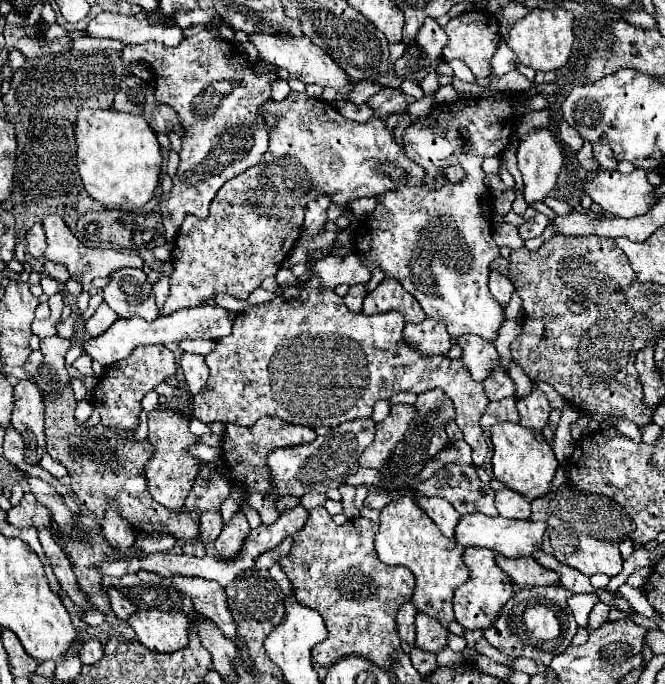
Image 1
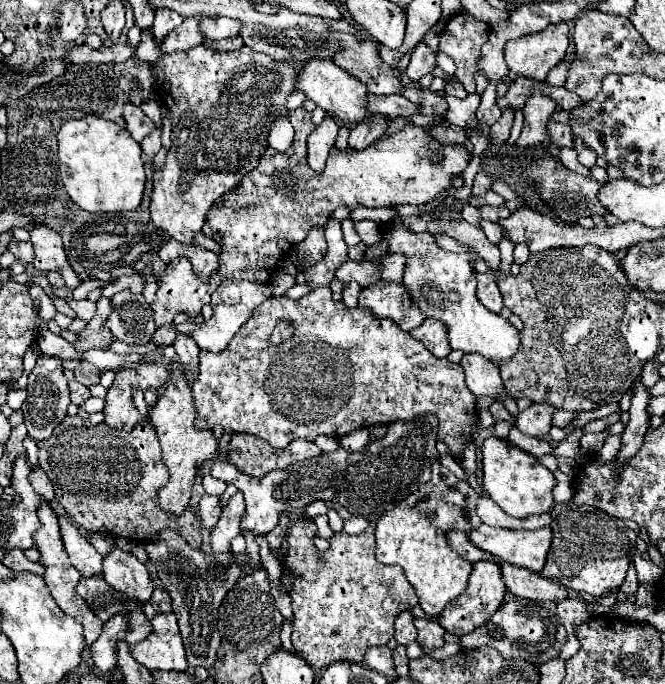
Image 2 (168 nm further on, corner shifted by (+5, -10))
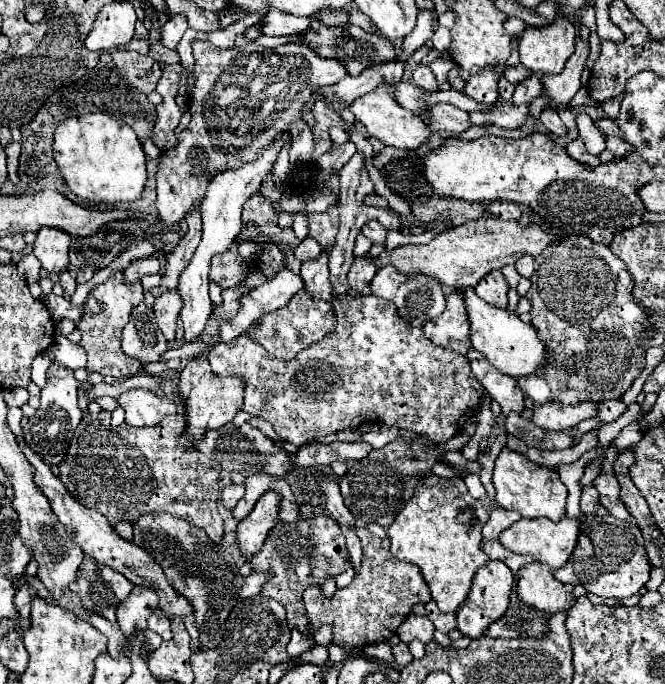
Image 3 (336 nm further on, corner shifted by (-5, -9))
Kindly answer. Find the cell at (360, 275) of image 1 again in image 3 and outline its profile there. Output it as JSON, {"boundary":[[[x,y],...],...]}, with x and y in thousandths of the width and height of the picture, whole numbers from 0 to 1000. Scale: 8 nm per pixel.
{"boundary":[[[732,320],[732,326],[711,326],[708,332],[690,332],[690,338],[666,338],[651,352],[639,358],[603,358],[588,367],[576,367],[564,387],[591,387],[600,399],[609,402],[648,402],[663,411],[663,417],[684,423],[693,420],[714,420],[729,402],[744,393],[756,393],[771,387],[783,373],[811,373],[826,355],[838,346],[817,338],[808,329],[792,329],[789,335],[780,332],[777,323],[753,323],[753,320]]]}

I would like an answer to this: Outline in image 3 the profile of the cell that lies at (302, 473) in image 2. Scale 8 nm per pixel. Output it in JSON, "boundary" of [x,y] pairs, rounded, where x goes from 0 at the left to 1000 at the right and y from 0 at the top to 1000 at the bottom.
{"boundary":[[[402,718],[365,762],[356,765],[356,803],[365,817],[377,817],[389,800],[395,797],[395,788],[402,785],[402,776],[411,770],[411,765],[420,759],[420,721]]]}

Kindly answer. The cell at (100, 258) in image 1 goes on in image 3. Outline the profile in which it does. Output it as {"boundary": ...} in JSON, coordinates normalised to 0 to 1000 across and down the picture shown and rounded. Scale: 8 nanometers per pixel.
{"boundary":[[[65,332],[50,355],[50,373],[62,382],[62,393],[68,393],[77,402],[98,396],[104,385],[101,379],[104,355],[107,355],[107,344],[101,344],[98,338]]]}

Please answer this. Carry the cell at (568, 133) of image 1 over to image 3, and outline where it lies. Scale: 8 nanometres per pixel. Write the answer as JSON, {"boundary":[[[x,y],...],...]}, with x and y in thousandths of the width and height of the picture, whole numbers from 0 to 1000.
{"boundary":[[[829,159],[814,162],[814,180],[817,180],[829,194],[835,194],[835,197],[841,197],[841,200],[850,200],[850,197],[853,197],[853,189],[850,189],[847,177],[841,174],[841,165],[838,165],[838,162],[829,162]]]}

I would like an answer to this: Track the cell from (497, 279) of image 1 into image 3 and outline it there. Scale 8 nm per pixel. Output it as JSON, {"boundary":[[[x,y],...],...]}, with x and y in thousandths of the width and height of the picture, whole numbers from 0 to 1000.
{"boundary":[[[741,396],[738,402],[732,402],[732,408],[726,408],[726,414],[720,414],[714,420],[714,428],[735,446],[762,449],[762,425],[765,425],[765,414],[759,411],[753,396]]]}

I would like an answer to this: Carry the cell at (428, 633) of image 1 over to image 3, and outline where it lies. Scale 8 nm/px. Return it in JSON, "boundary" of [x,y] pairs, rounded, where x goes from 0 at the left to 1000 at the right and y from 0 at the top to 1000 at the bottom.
{"boundary":[[[645,879],[645,882],[639,885],[639,890],[645,893],[642,902],[651,908],[651,914],[654,914],[657,923],[675,925],[675,923],[684,920],[684,914],[687,914],[687,911],[684,911],[684,896],[666,896],[666,893],[660,893],[654,879]]]}

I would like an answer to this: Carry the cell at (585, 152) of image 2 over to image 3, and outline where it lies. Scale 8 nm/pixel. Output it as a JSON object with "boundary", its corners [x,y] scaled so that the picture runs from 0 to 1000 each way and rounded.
{"boundary":[[[871,165],[865,180],[868,180],[868,189],[871,189],[871,200],[877,203],[883,221],[892,224],[892,227],[901,227],[910,218],[907,194],[892,183],[892,177],[883,165]]]}

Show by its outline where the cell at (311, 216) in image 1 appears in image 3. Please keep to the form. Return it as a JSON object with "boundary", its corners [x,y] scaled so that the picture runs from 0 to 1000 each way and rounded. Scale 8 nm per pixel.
{"boundary":[[[492,367],[480,379],[471,379],[468,385],[456,385],[453,402],[459,411],[459,425],[468,437],[501,440],[501,423],[495,414],[495,396],[492,396]]]}

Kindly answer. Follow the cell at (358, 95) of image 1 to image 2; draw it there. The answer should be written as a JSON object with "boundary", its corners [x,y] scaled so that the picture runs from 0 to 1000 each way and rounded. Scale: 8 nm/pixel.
{"boundary":[[[552,137],[552,161],[558,167],[582,167],[585,173],[630,167],[627,155],[612,143],[606,143],[603,137],[585,137],[585,140]]]}

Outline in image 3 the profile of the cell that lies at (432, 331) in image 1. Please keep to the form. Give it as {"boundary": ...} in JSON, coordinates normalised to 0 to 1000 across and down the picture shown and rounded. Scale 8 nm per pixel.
{"boundary":[[[678,425],[672,431],[669,455],[657,466],[648,466],[636,475],[642,496],[648,496],[660,507],[681,510],[696,519],[708,510],[705,481],[708,475],[702,463],[702,449],[690,425]]]}

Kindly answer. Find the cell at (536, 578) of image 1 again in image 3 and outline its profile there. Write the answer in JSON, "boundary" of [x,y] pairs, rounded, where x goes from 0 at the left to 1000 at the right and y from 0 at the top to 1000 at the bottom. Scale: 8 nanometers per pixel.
{"boundary":[[[798,823],[780,835],[777,846],[777,873],[802,890],[811,890],[823,899],[853,896],[865,885],[862,855],[838,849],[826,829],[814,823]]]}

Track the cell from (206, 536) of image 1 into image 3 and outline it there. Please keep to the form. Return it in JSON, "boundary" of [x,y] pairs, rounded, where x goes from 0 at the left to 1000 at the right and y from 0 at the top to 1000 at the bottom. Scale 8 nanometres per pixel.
{"boundary":[[[344,709],[332,718],[332,732],[347,747],[356,738],[356,732],[365,727],[365,721],[368,721],[368,709]]]}

